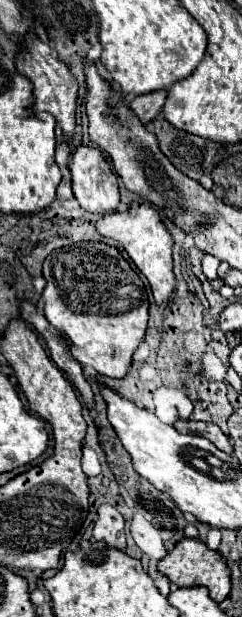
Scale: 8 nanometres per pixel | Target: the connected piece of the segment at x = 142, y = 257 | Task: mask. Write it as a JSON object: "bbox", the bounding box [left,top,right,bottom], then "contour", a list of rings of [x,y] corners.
{"bbox":[96,200,176,306],"contour":[[[136,200],[136,202],[130,204],[130,208],[126,212],[106,214],[104,218],[100,218],[96,222],[96,230],[102,236],[108,236],[108,238],[122,244],[122,248],[134,260],[138,270],[148,278],[148,282],[152,286],[152,292],[154,292],[154,300],[156,300],[158,306],[170,302],[172,294],[176,292],[176,276],[174,276],[174,270],[172,270],[174,268],[174,262],[172,262],[174,238],[166,230],[158,212],[150,204],[146,204],[144,200]]]}

